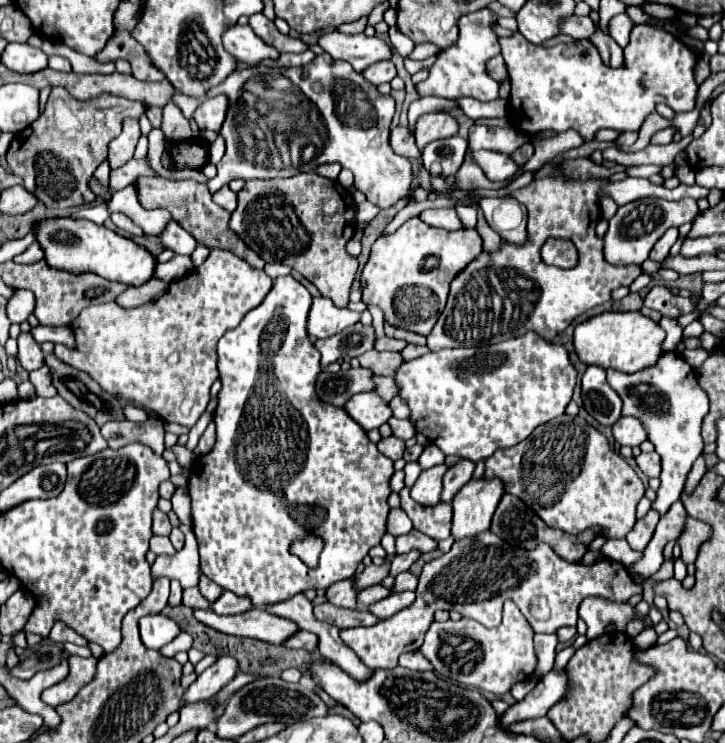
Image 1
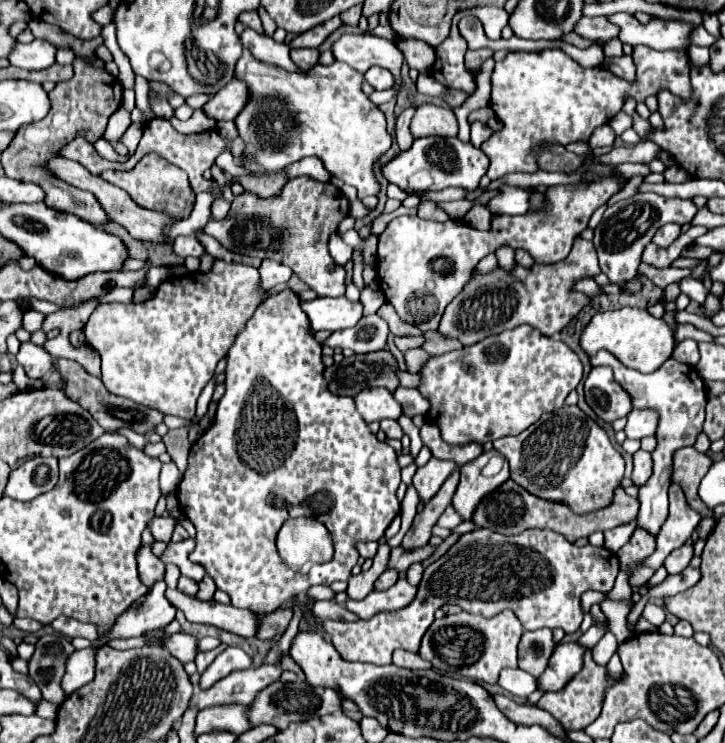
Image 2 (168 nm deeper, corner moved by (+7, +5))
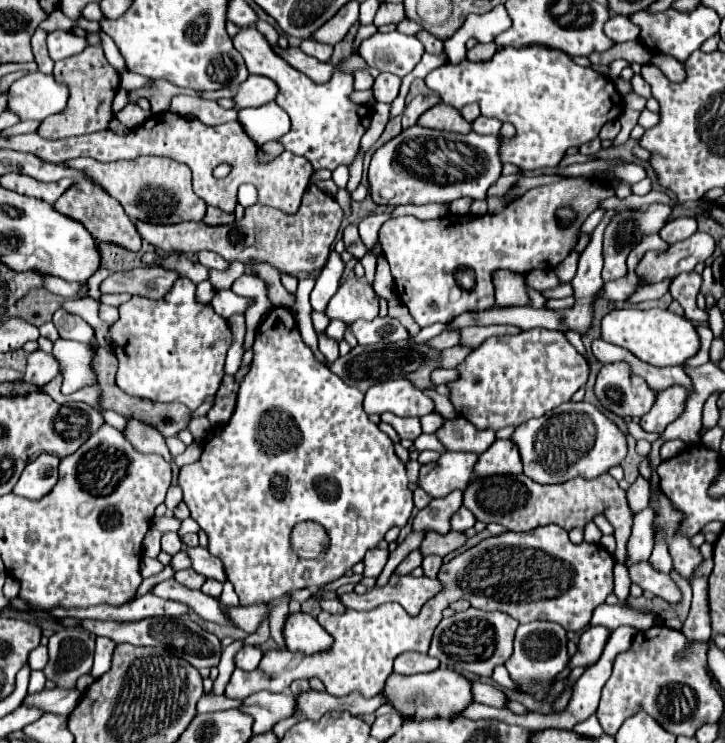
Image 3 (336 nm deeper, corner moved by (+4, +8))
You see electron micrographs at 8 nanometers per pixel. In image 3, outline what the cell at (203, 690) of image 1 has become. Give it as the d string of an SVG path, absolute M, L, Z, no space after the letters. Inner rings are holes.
M244 645L236 657L234 657L234 663L238 669L244 669L244 671L252 671L262 659L262 651L258 647L252 647L252 645Z

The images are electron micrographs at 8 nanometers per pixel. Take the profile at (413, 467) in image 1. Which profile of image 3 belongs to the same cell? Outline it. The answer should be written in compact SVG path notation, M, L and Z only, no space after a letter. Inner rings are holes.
M430 413L430 415L424 415L422 419L420 419L420 423L422 423L422 431L424 433L434 433L440 425L442 425L442 417L440 415L436 415L436 413Z

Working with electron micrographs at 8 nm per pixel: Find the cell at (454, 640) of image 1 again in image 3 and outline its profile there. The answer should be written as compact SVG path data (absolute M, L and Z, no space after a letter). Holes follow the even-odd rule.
M470 607L468 611L456 613L448 619L442 619L434 631L430 643L430 657L436 657L442 665L462 673L470 671L482 677L490 677L496 665L502 665L512 655L512 643L518 621L514 621L508 613L502 611L480 611Z

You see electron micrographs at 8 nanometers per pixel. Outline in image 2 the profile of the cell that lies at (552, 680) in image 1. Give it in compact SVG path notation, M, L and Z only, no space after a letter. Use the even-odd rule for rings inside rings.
M577 642L559 644L549 660L547 670L539 678L539 688L543 688L545 692L557 692L559 688L563 688L583 668L585 652L587 648Z

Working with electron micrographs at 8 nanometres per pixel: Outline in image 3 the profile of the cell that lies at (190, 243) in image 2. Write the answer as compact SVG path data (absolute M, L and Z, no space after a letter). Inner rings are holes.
M198 251L196 255L198 255L198 261L200 261L204 267L208 267L208 269L226 269L226 267L228 267L228 263L226 263L222 257L218 257L218 253Z

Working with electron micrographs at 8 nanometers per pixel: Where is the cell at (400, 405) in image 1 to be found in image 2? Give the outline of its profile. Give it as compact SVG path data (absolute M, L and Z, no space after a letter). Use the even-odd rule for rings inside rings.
M399 386L393 396L405 408L405 414L411 416L411 418L415 414L425 414L429 410L429 400L417 388L403 388L403 386Z

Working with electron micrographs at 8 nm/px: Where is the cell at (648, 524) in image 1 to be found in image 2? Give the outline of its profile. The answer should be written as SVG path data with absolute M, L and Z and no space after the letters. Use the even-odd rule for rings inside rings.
M635 530L631 540L617 552L621 568L629 574L631 588L641 588L655 574L653 568L645 566L645 558L655 550L655 538L643 530Z

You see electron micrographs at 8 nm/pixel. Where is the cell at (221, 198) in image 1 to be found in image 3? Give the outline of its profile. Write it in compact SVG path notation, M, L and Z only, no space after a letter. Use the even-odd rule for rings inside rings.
M208 207L206 217L204 217L204 223L208 225L222 225L222 223L232 223L232 221L234 221L234 213L226 213L218 207Z

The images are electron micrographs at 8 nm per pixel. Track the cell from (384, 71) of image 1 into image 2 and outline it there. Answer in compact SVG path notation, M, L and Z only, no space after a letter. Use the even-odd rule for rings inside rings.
M369 68L365 72L365 80L375 88L375 90L389 90L393 86L393 76L385 68Z

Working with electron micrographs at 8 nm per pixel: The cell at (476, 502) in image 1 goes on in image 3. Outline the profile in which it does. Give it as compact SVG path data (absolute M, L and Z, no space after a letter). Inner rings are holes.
M494 441L488 451L484 451L476 465L472 477L492 477L492 475L518 475L522 473L522 461L518 449L510 441Z

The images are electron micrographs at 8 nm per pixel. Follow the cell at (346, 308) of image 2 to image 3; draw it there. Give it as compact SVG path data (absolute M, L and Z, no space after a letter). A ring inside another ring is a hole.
M350 277L342 281L336 295L330 299L324 315L328 319L340 319L346 325L366 319L372 321L378 315L378 299L374 289L364 277Z

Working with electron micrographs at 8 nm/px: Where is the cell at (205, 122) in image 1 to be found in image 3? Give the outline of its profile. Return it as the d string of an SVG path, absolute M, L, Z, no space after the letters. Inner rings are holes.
M250 75L244 83L238 85L238 93L232 97L236 103L236 109L246 109L246 107L260 107L264 103L274 101L278 93L278 87L274 81L262 75Z

